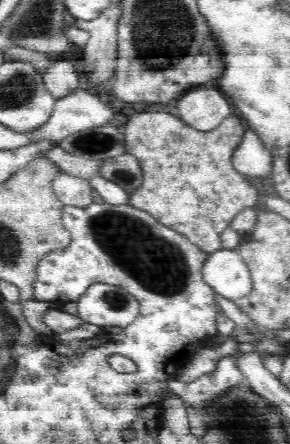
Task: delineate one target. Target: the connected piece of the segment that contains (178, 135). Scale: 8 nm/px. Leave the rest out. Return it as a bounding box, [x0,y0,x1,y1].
[122,111,258,255]

